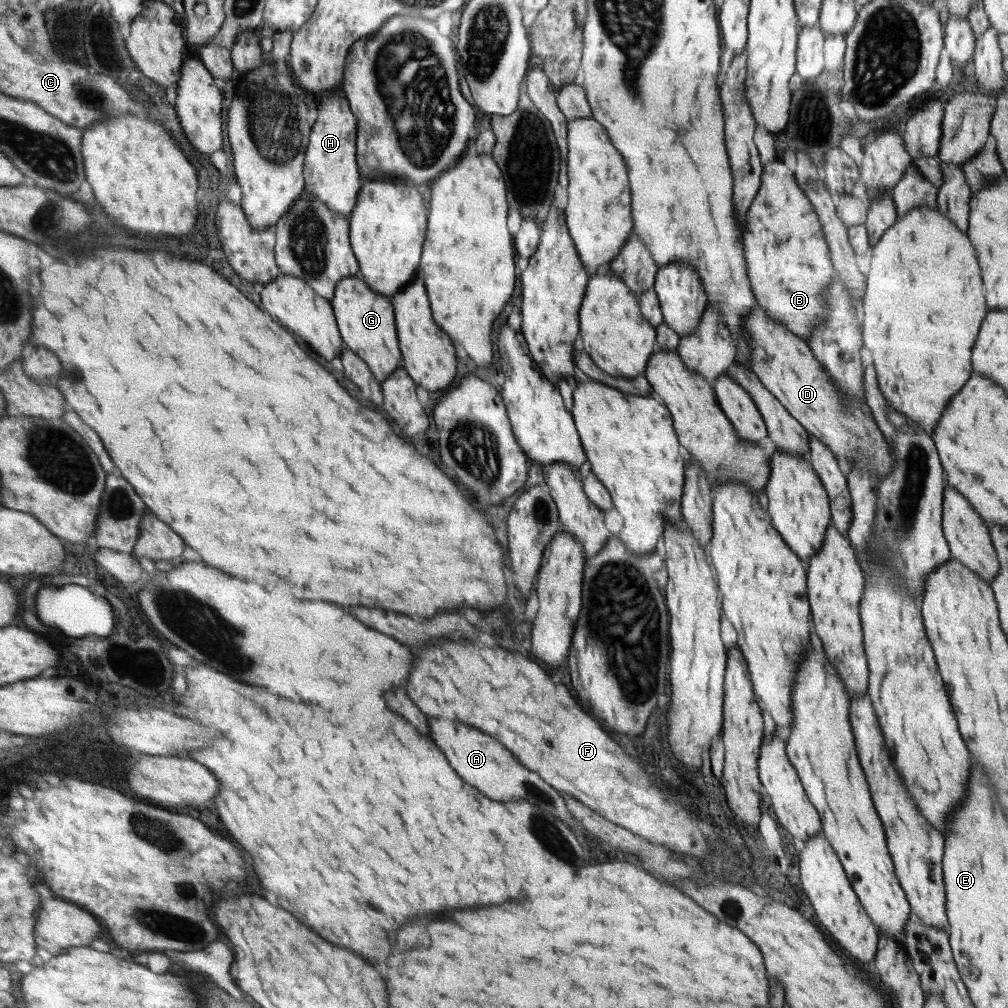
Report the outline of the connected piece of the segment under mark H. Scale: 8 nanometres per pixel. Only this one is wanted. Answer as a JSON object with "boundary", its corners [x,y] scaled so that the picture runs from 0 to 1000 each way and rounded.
{"boundary":[[[325,95],[315,105],[315,118],[309,125],[303,152],[301,174],[303,190],[319,199],[331,212],[346,217],[358,188],[358,173],[354,164],[354,120],[347,111],[342,95]]]}

